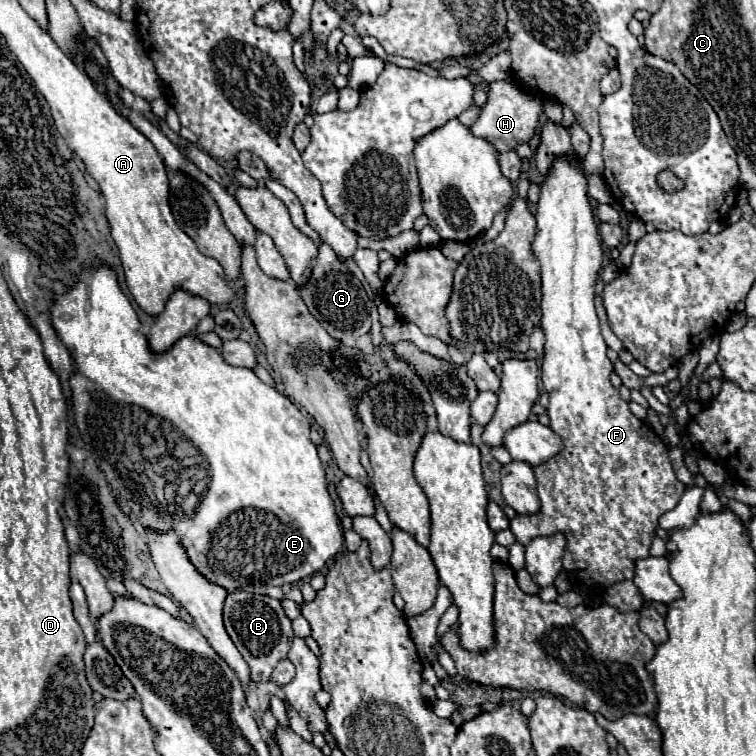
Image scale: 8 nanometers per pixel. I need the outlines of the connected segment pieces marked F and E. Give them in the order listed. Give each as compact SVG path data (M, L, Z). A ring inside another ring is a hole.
M578 154L558 156L540 182L532 252L538 258L542 272L540 328L546 336L542 382L550 400L546 412L550 418L550 428L562 438L564 450L532 468L538 482L540 510L530 516L516 514L516 518L510 520L510 530L524 546L528 546L538 536L562 534L566 538L562 562L572 586L592 596L602 596L604 590L614 582L632 580L636 560L650 556L648 550L658 526L658 518L680 502L686 486L672 470L668 446L654 434L652 428L648 428L630 412L628 402L624 402L618 390L610 384L612 362L606 356L608 346L600 334L600 322L594 308L594 286L604 254L598 236L598 224L588 202L588 174Z
M100 266L94 272L84 272L80 276L80 282L64 290L60 282L50 282L48 278L38 278L38 284L52 288L58 294L58 300L52 304L52 324L58 332L58 338L66 344L66 348L72 352L72 358L76 362L76 374L70 378L70 388L74 394L74 408L76 408L76 424L78 430L88 444L88 448L96 454L98 468L106 474L110 488L114 494L122 496L126 506L136 516L138 524L144 528L154 530L168 530L170 526L176 528L182 536L182 546L196 566L198 572L202 572L210 582L220 584L228 592L234 592L238 586L244 584L266 584L266 586L284 586L298 582L306 576L312 576L324 564L336 556L336 552L342 548L344 536L342 526L336 514L336 504L328 492L328 480L324 466L318 458L316 444L310 440L310 422L308 418L276 388L266 386L250 368L230 366L224 362L218 350L202 344L196 340L196 336L184 336L180 338L168 352L164 354L152 354L146 344L146 336L142 334L142 326L138 322L138 316L128 302L128 298L122 294L116 272L108 266Z

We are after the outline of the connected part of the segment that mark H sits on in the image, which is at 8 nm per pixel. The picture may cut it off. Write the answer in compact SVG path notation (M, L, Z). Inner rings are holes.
M498 80L490 84L488 90L488 102L480 108L480 116L470 126L470 132L478 138L486 138L498 152L510 152L518 144L528 142L534 136L538 116L542 112L542 102L528 100L518 88L508 84L506 80Z

